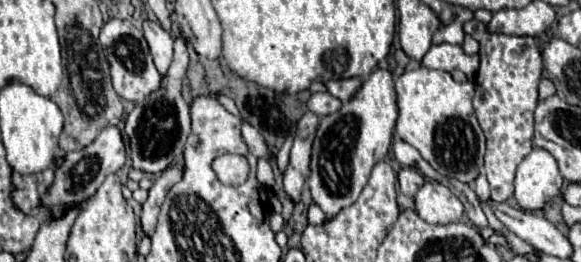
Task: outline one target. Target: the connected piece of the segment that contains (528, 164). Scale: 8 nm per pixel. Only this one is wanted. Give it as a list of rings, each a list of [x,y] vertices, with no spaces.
[[[534,147],[516,169],[514,197],[522,209],[542,209],[562,189],[562,175],[556,159],[540,147]]]

